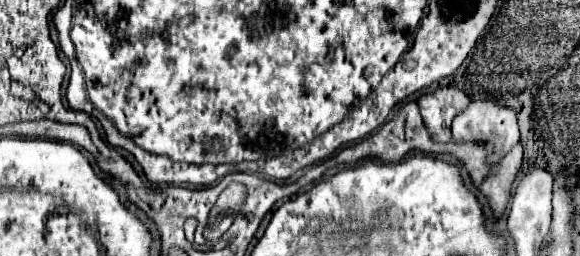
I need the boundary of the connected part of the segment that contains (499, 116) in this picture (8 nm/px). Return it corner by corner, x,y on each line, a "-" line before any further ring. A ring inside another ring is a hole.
492,97
474,99
474,101
470,101
470,105
462,113
458,113
454,117
454,121
452,121
452,135
458,141
470,141
470,139
482,139
482,141
486,141
488,151
490,151
490,161
496,163
520,139
518,117
516,117
514,109
510,109
506,105
500,105

